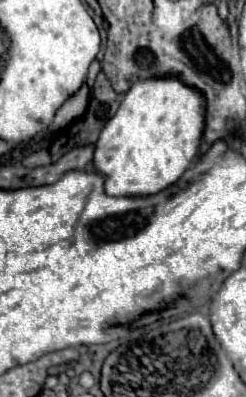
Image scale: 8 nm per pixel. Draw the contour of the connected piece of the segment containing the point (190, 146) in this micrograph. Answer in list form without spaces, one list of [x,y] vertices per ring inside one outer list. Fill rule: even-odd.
[[[151,78],[131,86],[95,144],[93,166],[105,178],[107,196],[151,196],[175,184],[197,154],[205,122],[205,98],[177,78]]]

